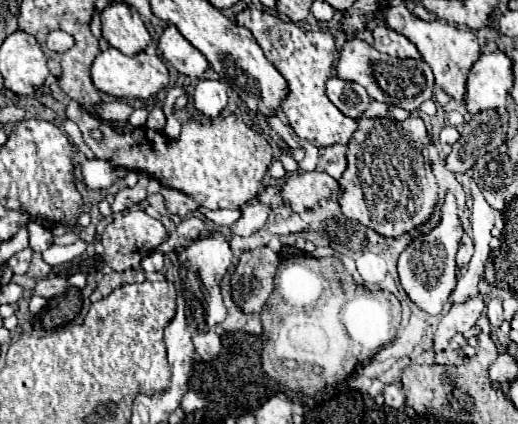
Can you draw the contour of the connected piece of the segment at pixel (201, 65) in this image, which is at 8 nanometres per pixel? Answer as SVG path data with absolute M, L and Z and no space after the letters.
M169 25L161 39L159 39L159 51L161 57L175 67L181 75L187 75L191 79L199 79L207 69L209 63L201 51L197 51L175 25Z

